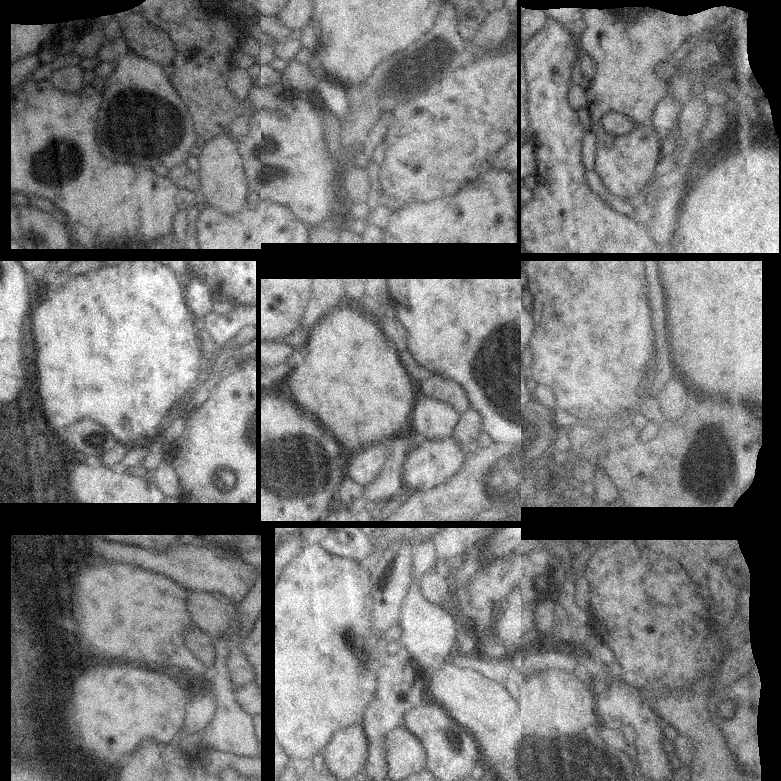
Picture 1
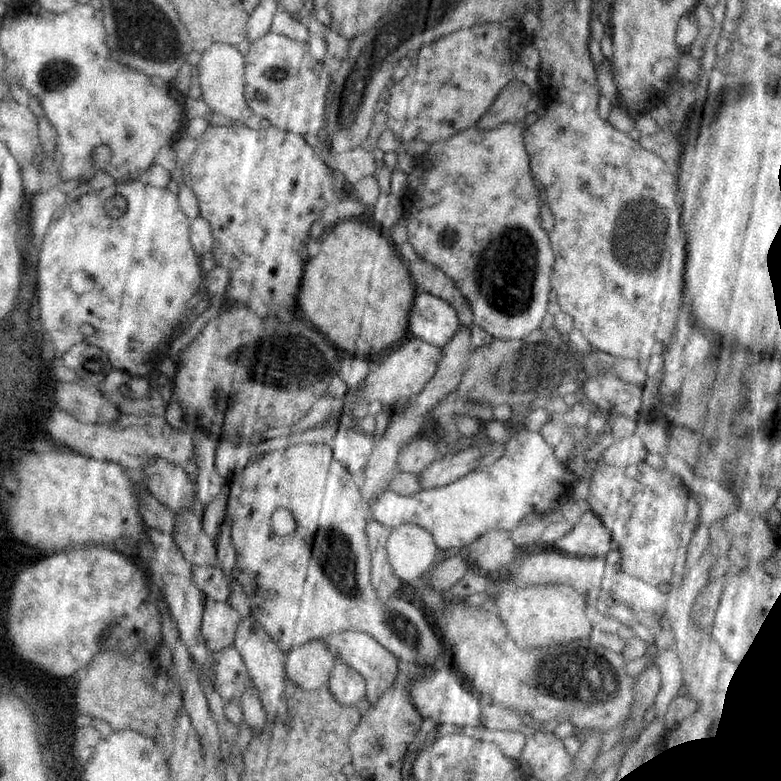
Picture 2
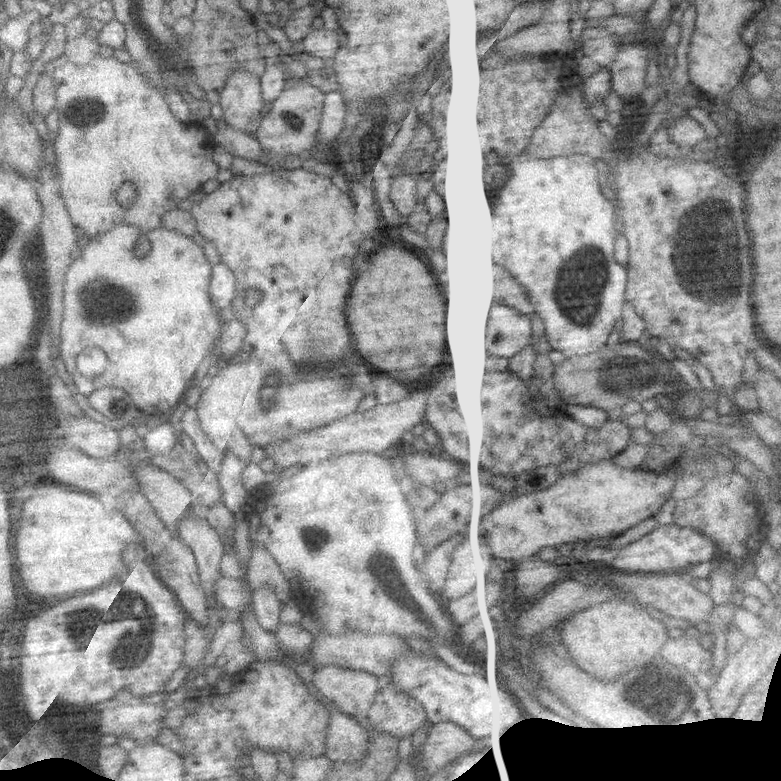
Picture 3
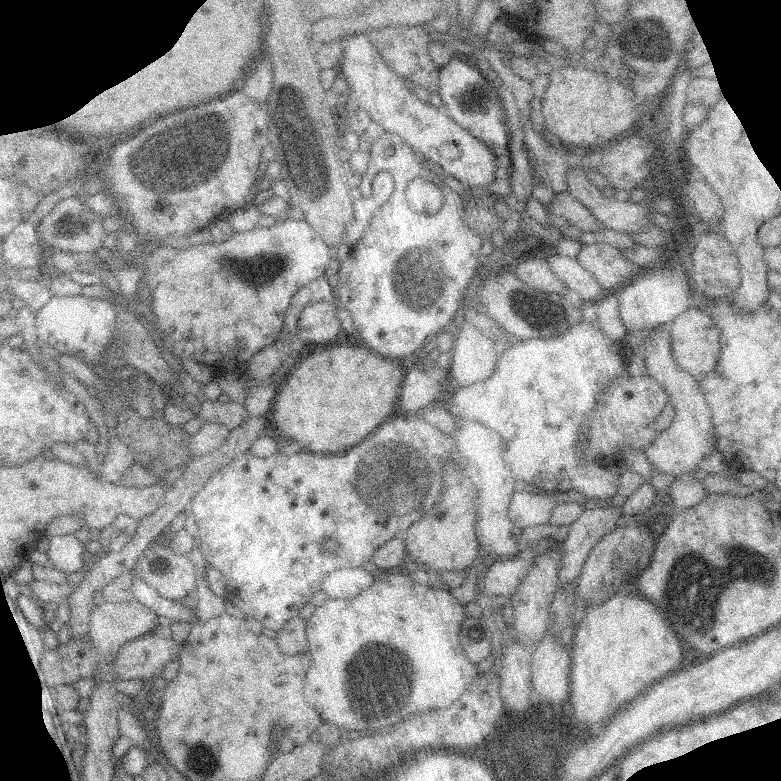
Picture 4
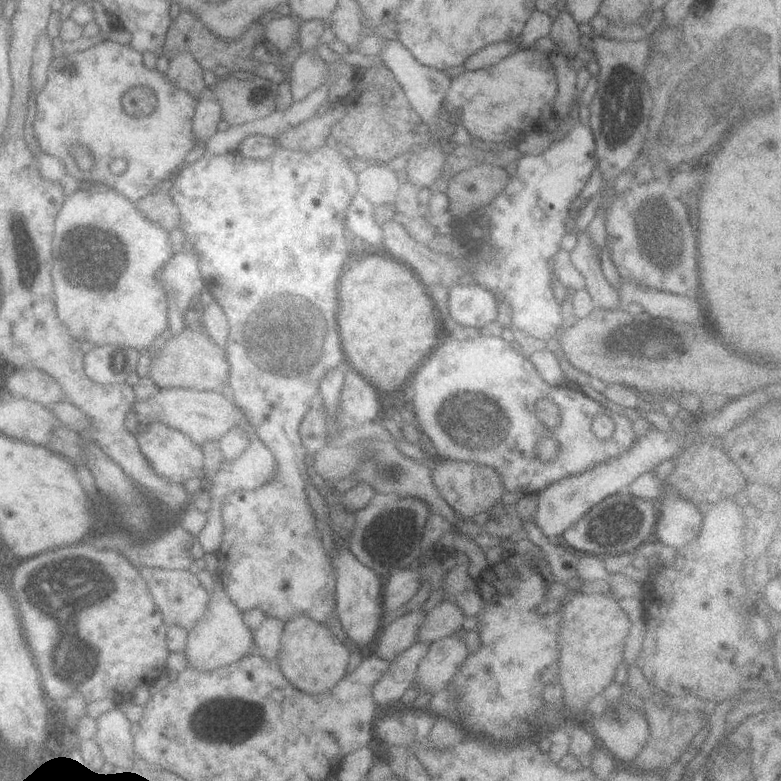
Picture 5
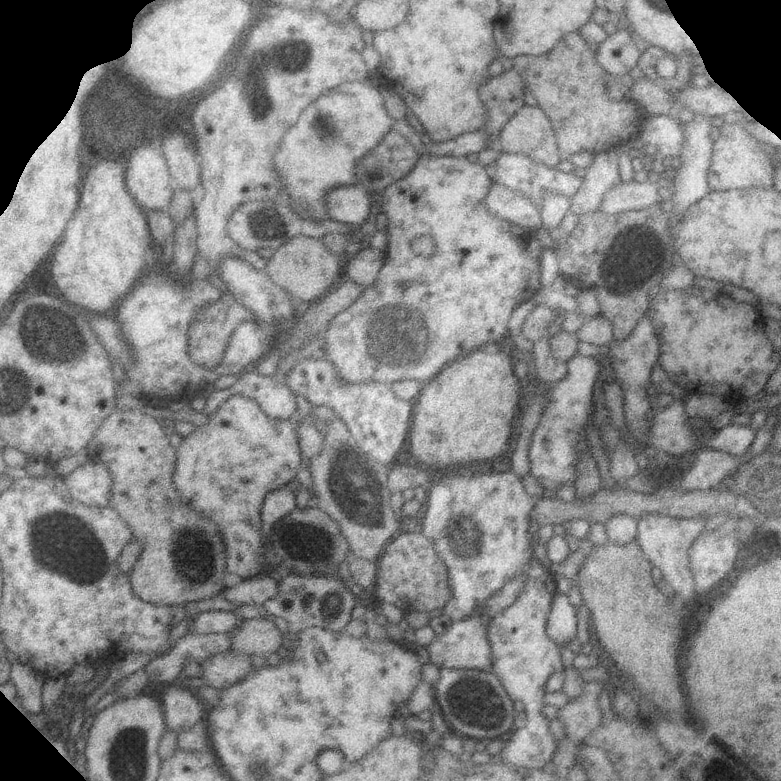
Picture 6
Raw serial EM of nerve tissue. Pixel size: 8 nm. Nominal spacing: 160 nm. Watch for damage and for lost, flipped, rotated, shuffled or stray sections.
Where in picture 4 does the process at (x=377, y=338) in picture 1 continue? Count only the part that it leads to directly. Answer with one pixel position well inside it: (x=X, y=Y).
(x=330, y=401)

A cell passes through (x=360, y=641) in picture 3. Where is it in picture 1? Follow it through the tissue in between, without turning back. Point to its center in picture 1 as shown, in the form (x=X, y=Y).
(x=403, y=754)

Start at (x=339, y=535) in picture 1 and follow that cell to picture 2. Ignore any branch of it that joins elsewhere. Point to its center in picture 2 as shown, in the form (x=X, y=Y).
(x=352, y=451)

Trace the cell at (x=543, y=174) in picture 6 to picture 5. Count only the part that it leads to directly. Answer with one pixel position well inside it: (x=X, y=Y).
(x=308, y=71)

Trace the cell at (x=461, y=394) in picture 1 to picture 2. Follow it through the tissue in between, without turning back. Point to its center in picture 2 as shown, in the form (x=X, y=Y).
(x=426, y=278)

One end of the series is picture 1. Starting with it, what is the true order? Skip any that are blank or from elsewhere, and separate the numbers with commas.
1, 2, 3, 4, 5, 6

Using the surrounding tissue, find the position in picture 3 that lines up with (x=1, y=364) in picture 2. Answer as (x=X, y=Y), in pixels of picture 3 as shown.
(x=30, y=408)

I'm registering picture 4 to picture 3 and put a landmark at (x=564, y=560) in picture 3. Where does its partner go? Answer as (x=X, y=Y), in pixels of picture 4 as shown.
(x=511, y=181)

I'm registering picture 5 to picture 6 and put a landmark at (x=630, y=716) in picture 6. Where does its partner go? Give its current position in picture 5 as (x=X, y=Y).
(x=720, y=417)

